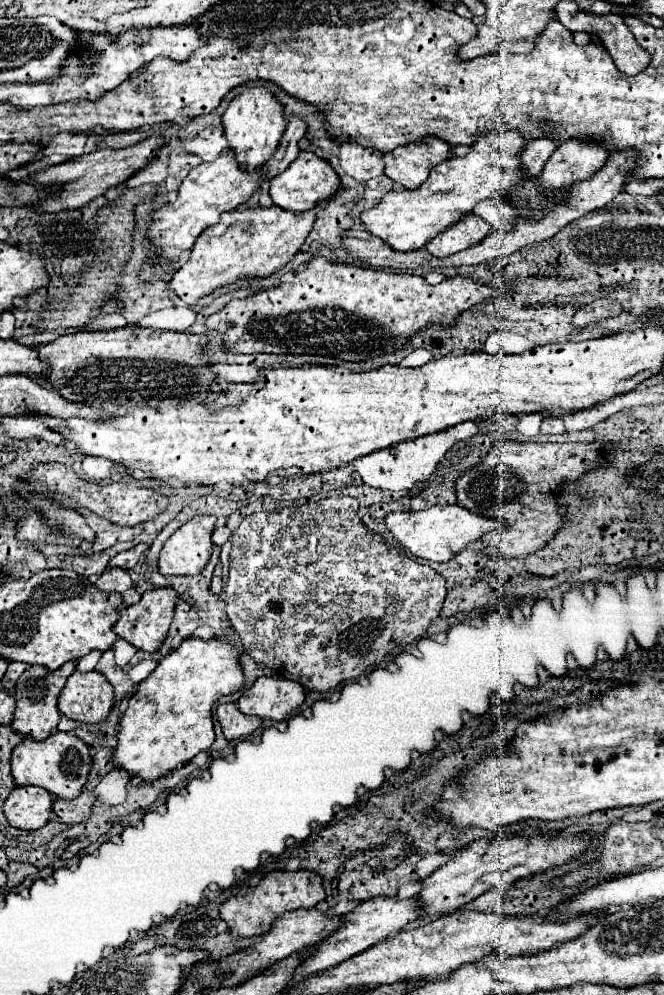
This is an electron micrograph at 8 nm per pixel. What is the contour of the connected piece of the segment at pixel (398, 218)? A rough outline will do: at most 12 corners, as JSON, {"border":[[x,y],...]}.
{"border":[[491,132],[415,190],[361,212],[365,230],[419,250],[527,176],[517,132]]}

